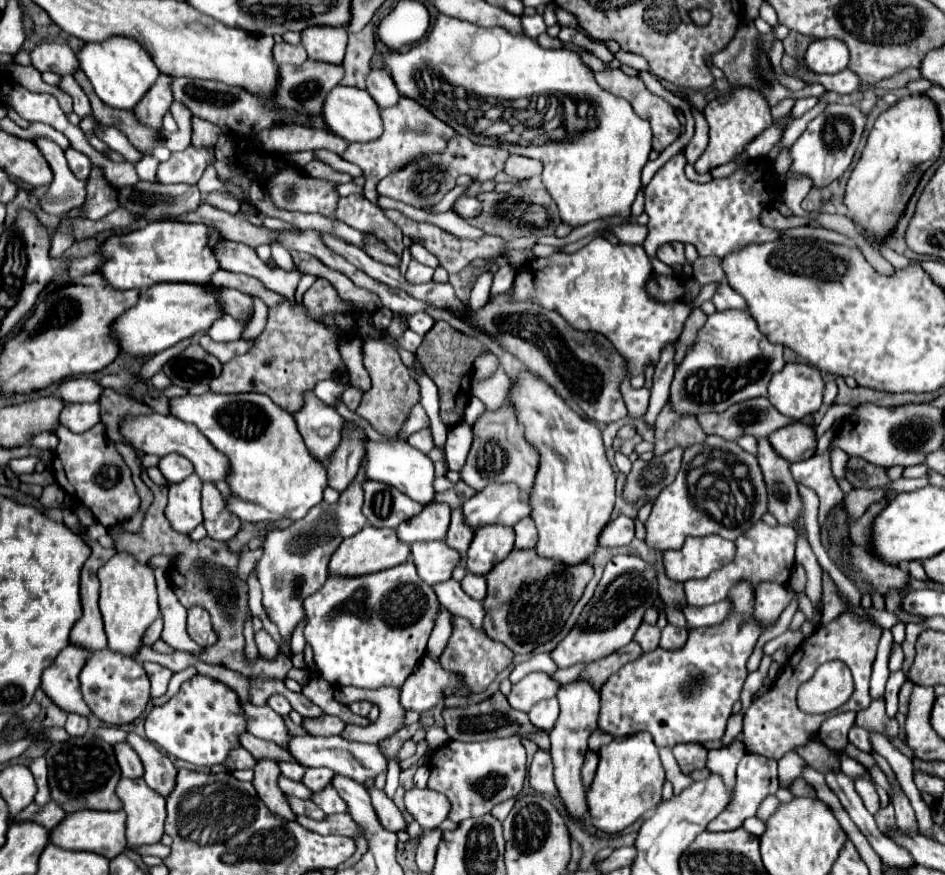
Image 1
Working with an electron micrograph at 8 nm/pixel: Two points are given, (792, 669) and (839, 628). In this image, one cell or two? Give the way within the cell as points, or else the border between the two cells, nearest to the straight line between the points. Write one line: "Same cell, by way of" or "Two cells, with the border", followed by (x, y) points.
Same cell, by way of (797, 668), (819, 650)

